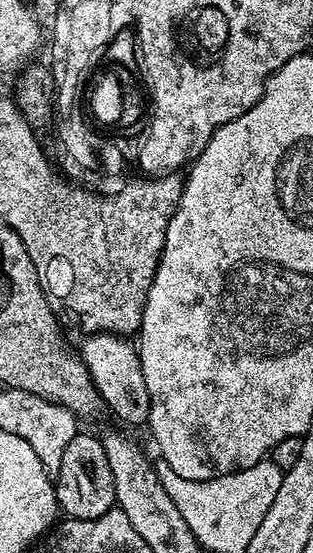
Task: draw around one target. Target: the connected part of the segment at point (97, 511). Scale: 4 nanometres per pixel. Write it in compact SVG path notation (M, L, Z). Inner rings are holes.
M80 431L65 446L65 455L61 457L61 470L54 473L55 497L60 513L72 520L92 520L101 518L110 508L116 507L114 478L109 461L98 435Z

